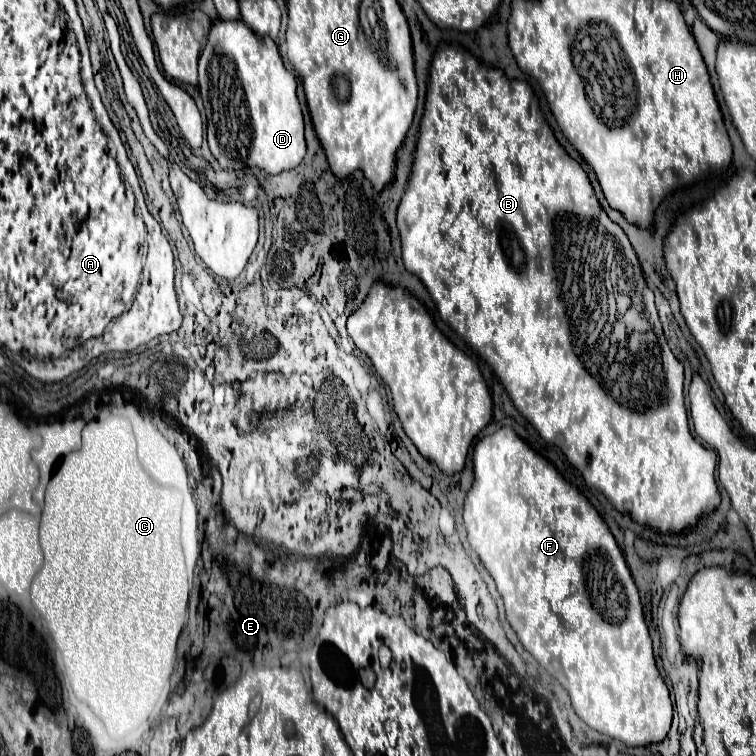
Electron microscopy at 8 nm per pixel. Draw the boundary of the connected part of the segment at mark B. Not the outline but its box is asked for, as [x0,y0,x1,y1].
[396,46,720,532]

